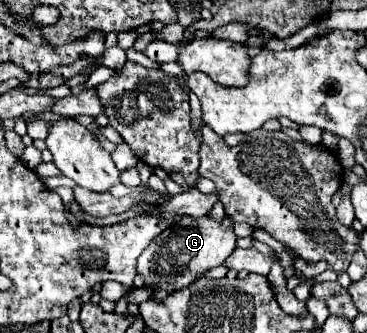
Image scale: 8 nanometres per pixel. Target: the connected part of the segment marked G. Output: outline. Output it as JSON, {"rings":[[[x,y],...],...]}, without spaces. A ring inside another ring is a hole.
{"rings":[[[202,216],[198,220],[184,218],[180,222],[174,222],[172,228],[164,230],[160,236],[152,240],[152,244],[140,254],[136,262],[136,272],[144,276],[146,284],[154,288],[154,294],[150,300],[164,302],[168,294],[174,294],[176,290],[190,286],[198,278],[202,278],[208,270],[220,266],[236,248],[236,234],[232,230],[232,222],[226,218],[224,222],[216,222],[210,216]]]}

